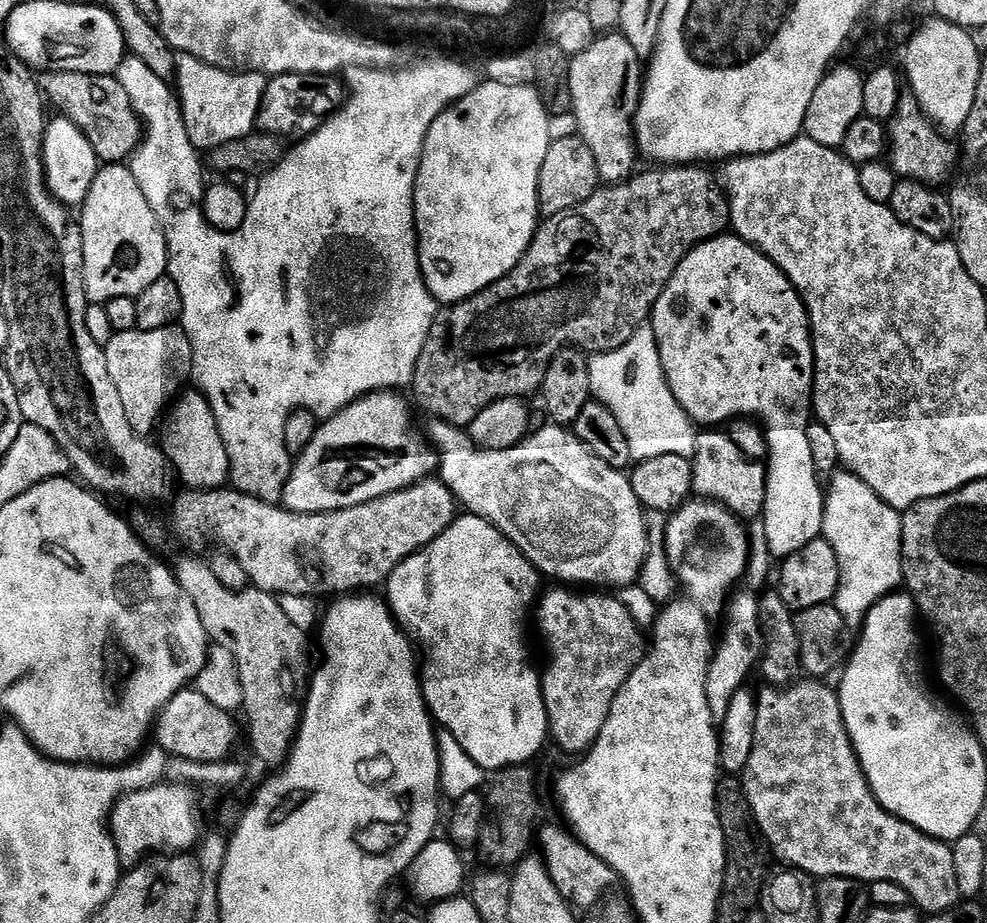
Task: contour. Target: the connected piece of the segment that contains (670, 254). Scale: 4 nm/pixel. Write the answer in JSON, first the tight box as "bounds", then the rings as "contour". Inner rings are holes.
{"bounds":[410,166,732,429],"contour":[[[656,166],[653,172],[637,171],[629,180],[620,184],[609,184],[597,188],[594,195],[586,198],[576,208],[562,214],[554,214],[547,217],[537,228],[526,254],[510,270],[510,274],[503,276],[498,282],[494,282],[486,290],[482,290],[477,296],[466,298],[457,304],[441,307],[436,313],[436,320],[432,324],[430,334],[426,338],[426,346],[422,346],[422,354],[418,358],[418,366],[414,370],[414,378],[410,385],[410,392],[416,395],[416,400],[429,413],[429,417],[444,420],[453,424],[455,428],[467,429],[468,425],[478,418],[478,414],[486,406],[490,406],[495,400],[515,400],[517,398],[529,398],[539,393],[542,382],[546,378],[546,370],[550,362],[564,348],[578,348],[589,354],[601,352],[613,352],[618,346],[626,346],[630,338],[639,328],[645,327],[652,319],[652,311],[670,278],[674,278],[674,270],[686,258],[686,254],[705,240],[713,240],[715,236],[723,236],[729,231],[732,215],[728,205],[728,197],[722,187],[721,181],[716,180],[707,172],[704,166]]]}

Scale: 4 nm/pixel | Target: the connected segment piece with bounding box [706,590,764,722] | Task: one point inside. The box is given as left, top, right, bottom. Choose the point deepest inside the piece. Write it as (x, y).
(737, 656)

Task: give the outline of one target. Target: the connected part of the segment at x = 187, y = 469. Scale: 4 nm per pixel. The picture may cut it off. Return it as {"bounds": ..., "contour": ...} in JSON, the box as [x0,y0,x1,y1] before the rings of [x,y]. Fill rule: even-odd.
{"bounds":[158,390,229,488],"contour":[[[184,390],[173,399],[158,428],[158,447],[168,459],[171,471],[180,475],[188,488],[223,488],[229,483],[228,455],[210,402],[198,390]]]}

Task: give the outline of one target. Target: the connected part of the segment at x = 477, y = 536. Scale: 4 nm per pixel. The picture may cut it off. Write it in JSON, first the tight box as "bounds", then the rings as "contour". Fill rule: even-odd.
{"bounds":[386,514,550,770],"contour":[[[460,514],[434,542],[397,566],[386,582],[388,607],[422,653],[424,703],[435,723],[454,734],[462,742],[462,750],[485,770],[527,765],[550,736],[542,676],[532,669],[532,656],[524,641],[528,616],[530,620],[542,592],[540,580],[541,573],[491,522]]]}

